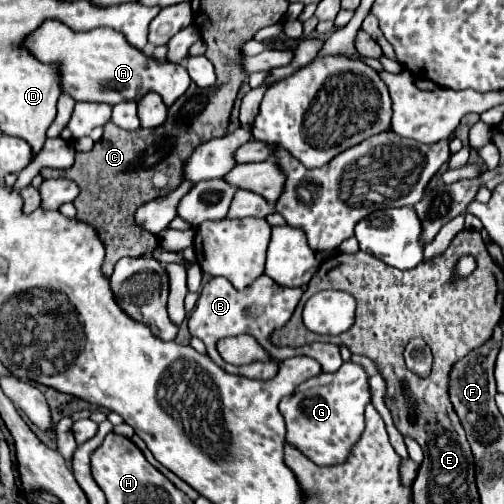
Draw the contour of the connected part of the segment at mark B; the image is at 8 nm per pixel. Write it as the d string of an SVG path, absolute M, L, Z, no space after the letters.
M262 275L258 277L250 287L246 287L244 291L236 291L232 287L232 283L224 277L212 277L202 293L200 293L200 299L188 319L188 325L190 325L190 333L192 337L198 337L204 341L206 349L208 349L208 355L210 359L220 365L224 371L228 373L234 373L234 375L244 375L248 379L272 379L272 375L276 375L278 371L278 365L274 361L256 361L256 363L250 363L250 365L244 365L244 367L236 367L236 365L230 365L226 361L222 361L222 357L218 355L216 351L216 341L222 339L222 337L236 337L236 335L242 335L242 333L254 333L256 339L260 341L260 345L278 361L286 359L286 357L294 357L294 355L308 355L312 359L316 359L320 365L322 365L322 371L326 373L332 373L332 371L338 371L340 365L344 363L342 357L340 357L340 349L332 343L310 343L310 345L304 345L304 347L278 347L278 345L272 345L270 341L270 335L278 329L282 329L298 301L302 297L302 289L292 289L292 287L282 287L278 283L274 283L270 277Z

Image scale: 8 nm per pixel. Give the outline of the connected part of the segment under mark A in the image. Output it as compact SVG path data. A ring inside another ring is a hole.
M44 21L44 25L36 29L26 43L26 49L42 63L60 65L62 91L70 93L76 101L116 105L120 101L140 101L148 91L154 91L170 107L190 85L190 75L184 65L172 61L160 63L132 47L122 33L108 27L74 33L60 21Z

